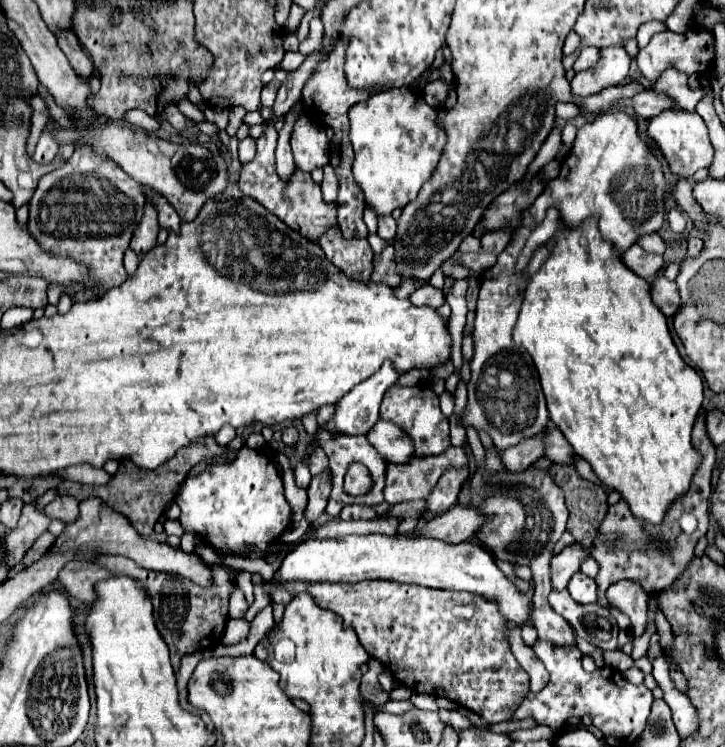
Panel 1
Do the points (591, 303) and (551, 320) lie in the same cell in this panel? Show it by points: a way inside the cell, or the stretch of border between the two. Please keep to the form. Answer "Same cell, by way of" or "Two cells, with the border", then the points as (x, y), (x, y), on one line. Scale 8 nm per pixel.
Same cell, by way of (575, 311)

